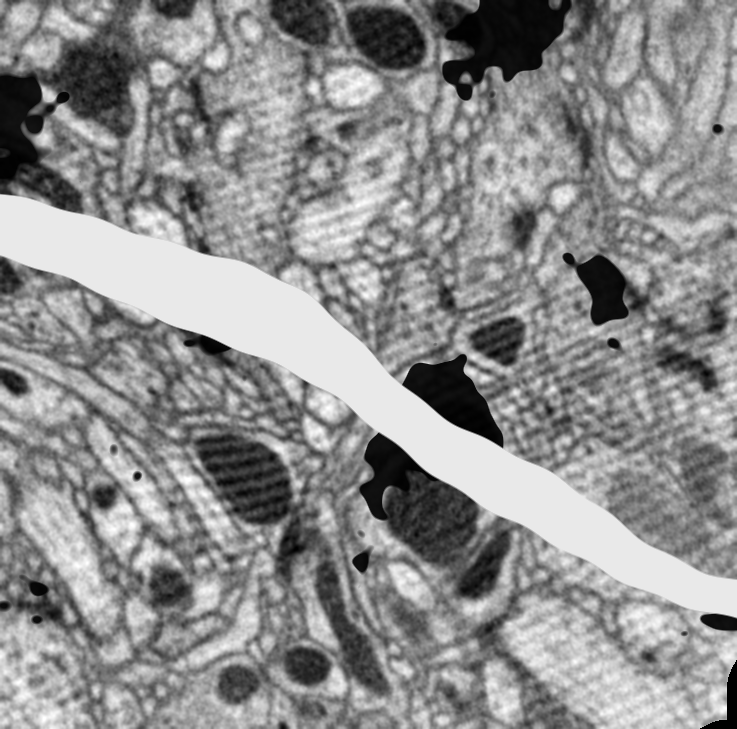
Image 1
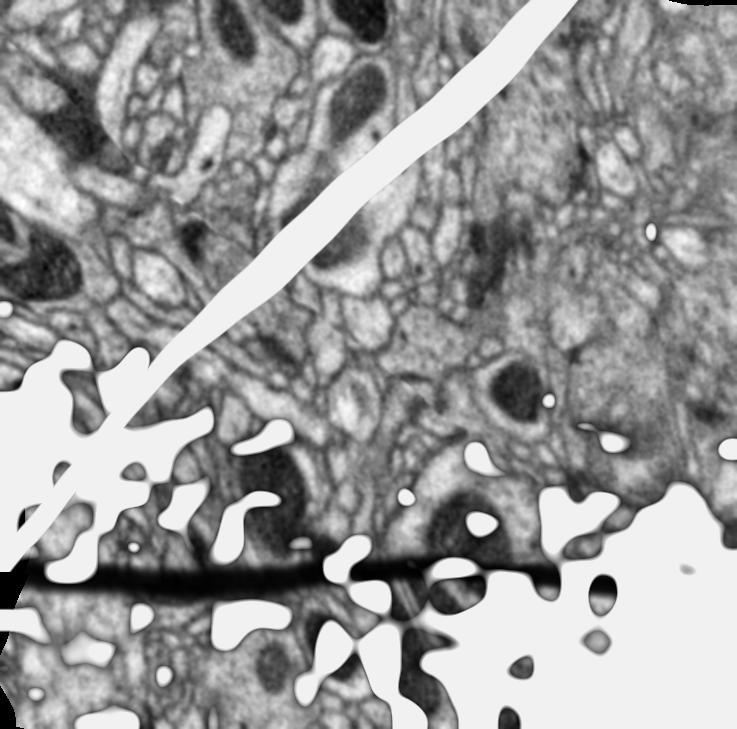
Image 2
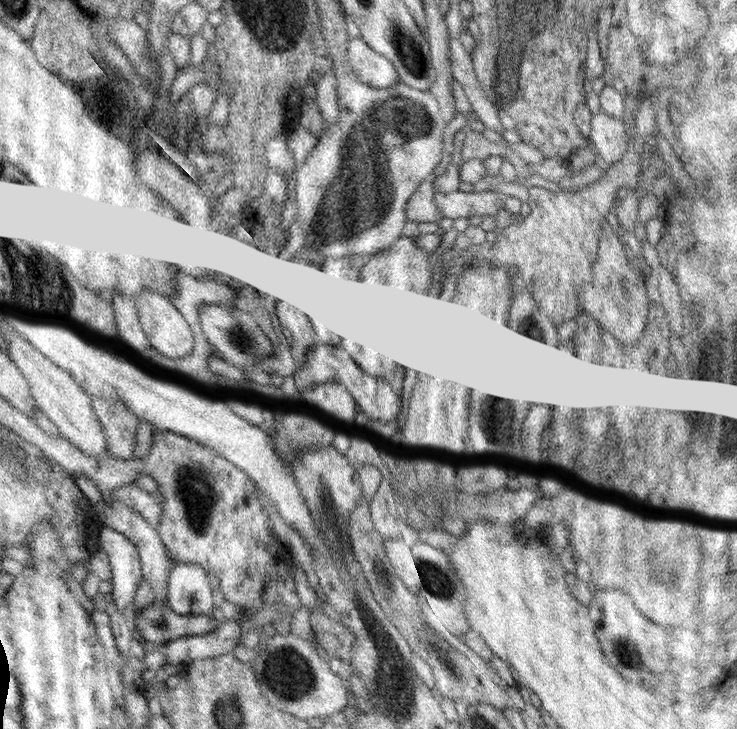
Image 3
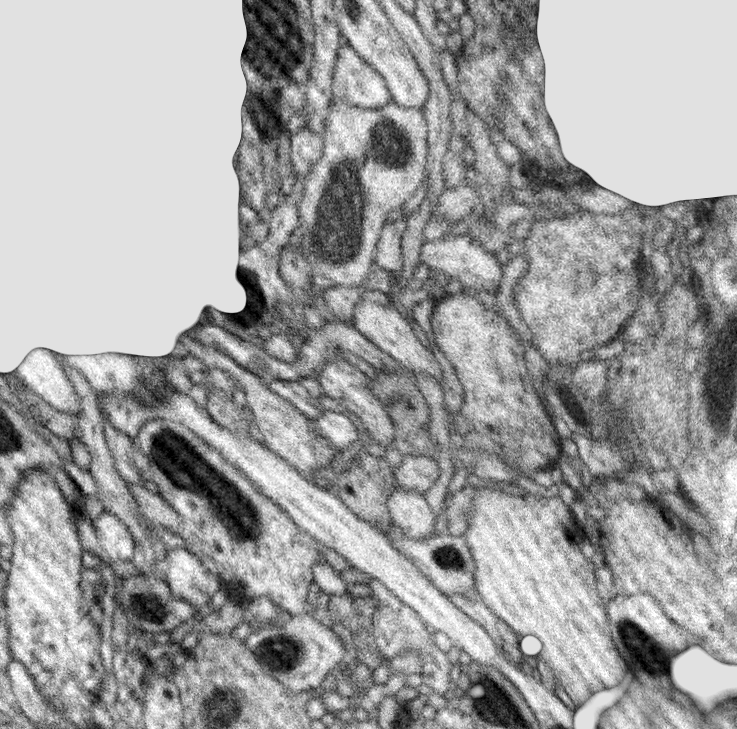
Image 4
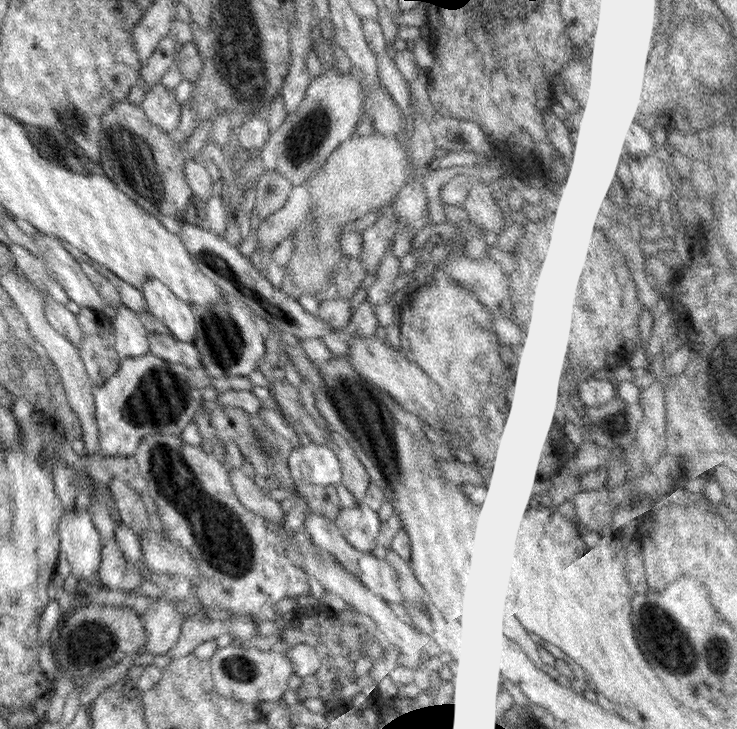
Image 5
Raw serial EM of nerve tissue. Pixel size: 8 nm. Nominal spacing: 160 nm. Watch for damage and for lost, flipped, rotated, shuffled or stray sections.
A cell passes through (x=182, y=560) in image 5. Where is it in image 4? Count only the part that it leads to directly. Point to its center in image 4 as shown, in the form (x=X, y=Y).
(x=151, y=507)

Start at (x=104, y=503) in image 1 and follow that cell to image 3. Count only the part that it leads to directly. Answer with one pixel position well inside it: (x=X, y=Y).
(x=126, y=575)

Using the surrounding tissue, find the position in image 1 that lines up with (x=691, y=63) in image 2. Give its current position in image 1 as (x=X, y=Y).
(x=698, y=29)

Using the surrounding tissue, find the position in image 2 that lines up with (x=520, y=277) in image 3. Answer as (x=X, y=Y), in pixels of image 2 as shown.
(x=510, y=353)

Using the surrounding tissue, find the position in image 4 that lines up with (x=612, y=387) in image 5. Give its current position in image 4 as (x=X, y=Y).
(x=607, y=375)

